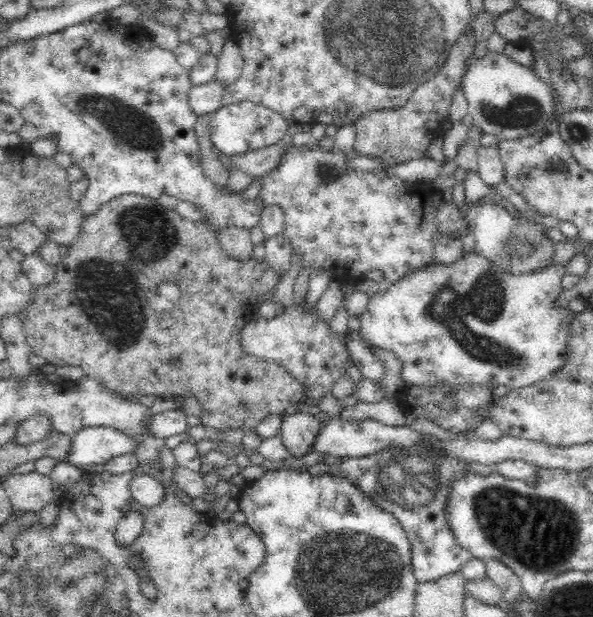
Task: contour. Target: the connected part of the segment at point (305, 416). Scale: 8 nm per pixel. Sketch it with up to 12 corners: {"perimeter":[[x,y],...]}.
{"perimeter":[[310,410],[281,417],[280,435],[290,455],[310,452],[321,420]]}

